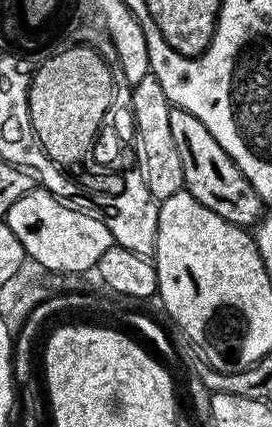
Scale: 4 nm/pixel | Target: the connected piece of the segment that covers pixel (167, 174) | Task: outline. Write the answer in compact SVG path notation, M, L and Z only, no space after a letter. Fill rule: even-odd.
M146 74L140 84L133 86L130 111L133 114L133 129L136 136L138 132L138 142L142 145L140 173L155 200L177 194L184 186L184 164L180 164L180 152L176 149L176 139L172 137L168 121L171 109L168 96L164 96L164 88L160 88L160 80L156 80L154 74Z

